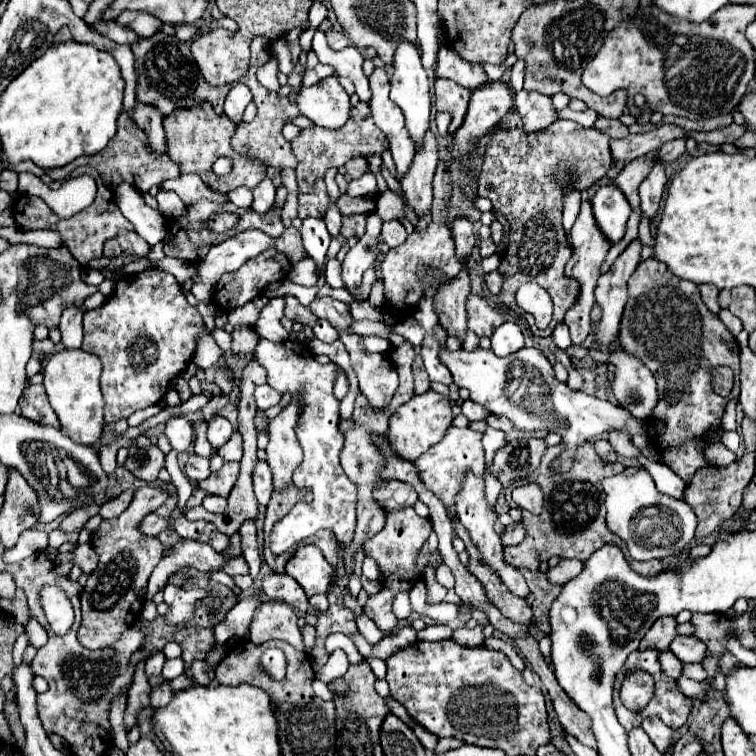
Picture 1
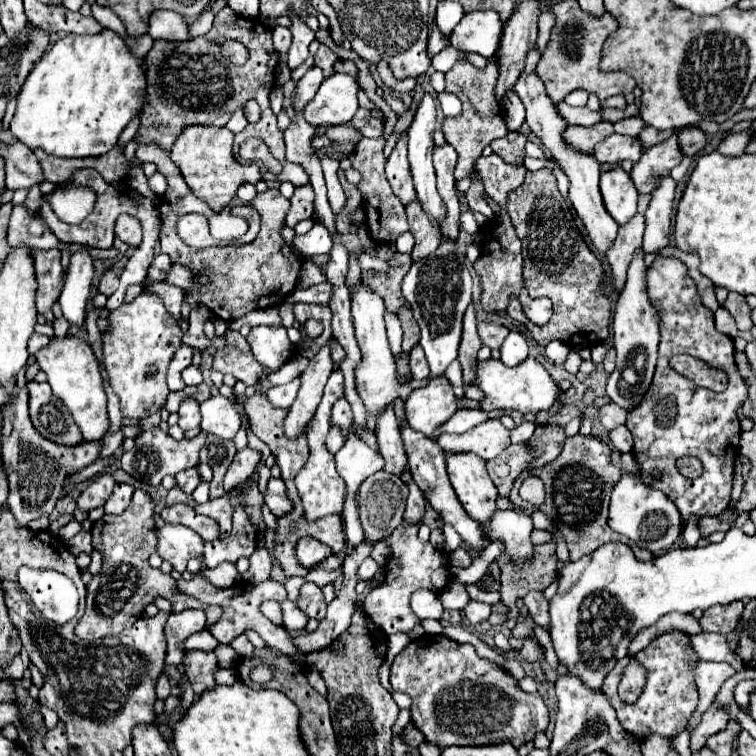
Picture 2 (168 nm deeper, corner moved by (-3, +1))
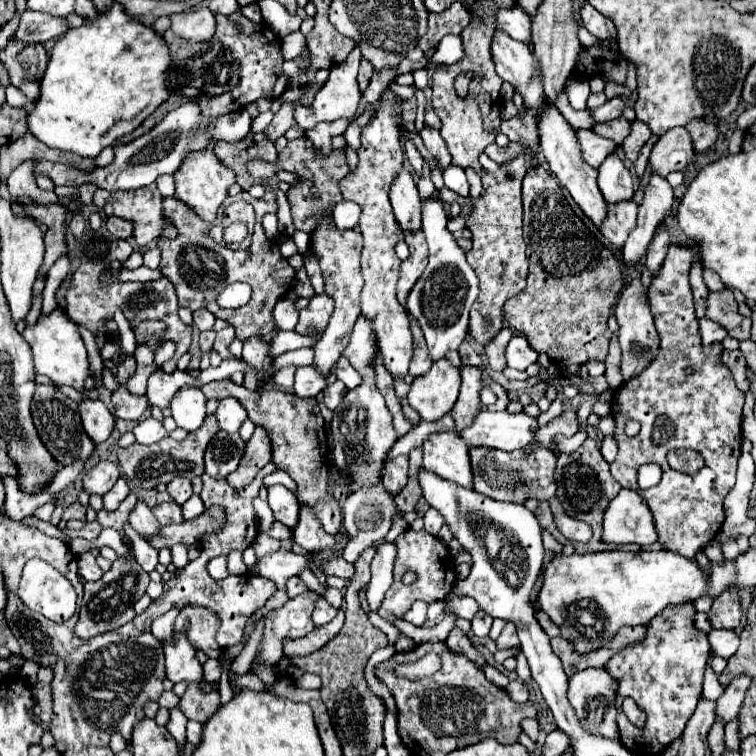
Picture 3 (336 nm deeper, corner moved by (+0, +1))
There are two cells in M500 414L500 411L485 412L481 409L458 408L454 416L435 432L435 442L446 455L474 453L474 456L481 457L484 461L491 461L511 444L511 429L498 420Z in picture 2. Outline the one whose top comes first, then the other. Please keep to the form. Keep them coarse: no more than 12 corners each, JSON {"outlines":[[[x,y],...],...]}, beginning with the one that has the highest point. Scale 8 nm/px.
{"outlines":[[[458,408],[435,436],[466,433],[472,427],[497,418],[500,411]],[[498,417],[466,433],[442,433],[446,455],[474,453],[491,461],[511,444]]]}

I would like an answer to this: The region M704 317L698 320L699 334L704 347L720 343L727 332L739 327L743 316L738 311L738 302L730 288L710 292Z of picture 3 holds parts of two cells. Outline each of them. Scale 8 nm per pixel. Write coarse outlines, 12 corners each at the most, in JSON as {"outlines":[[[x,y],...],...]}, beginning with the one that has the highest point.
{"outlines":[[[730,288],[710,292],[704,317],[731,331],[742,323]],[[702,317],[698,329],[704,347],[720,343],[727,330]]]}

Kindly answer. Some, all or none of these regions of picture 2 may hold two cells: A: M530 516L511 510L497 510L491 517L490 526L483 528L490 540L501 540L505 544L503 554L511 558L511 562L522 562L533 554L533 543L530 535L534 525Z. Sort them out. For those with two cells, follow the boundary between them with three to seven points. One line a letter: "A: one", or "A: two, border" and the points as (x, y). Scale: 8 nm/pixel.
A: one

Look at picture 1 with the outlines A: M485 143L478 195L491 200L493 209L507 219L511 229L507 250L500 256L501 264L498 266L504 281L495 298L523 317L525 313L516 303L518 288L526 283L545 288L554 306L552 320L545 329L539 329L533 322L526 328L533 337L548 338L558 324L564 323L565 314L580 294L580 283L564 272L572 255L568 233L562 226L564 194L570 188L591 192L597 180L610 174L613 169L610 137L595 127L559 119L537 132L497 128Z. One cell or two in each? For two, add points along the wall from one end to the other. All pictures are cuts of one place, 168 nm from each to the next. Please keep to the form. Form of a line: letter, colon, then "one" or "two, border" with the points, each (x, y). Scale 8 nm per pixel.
A: one

